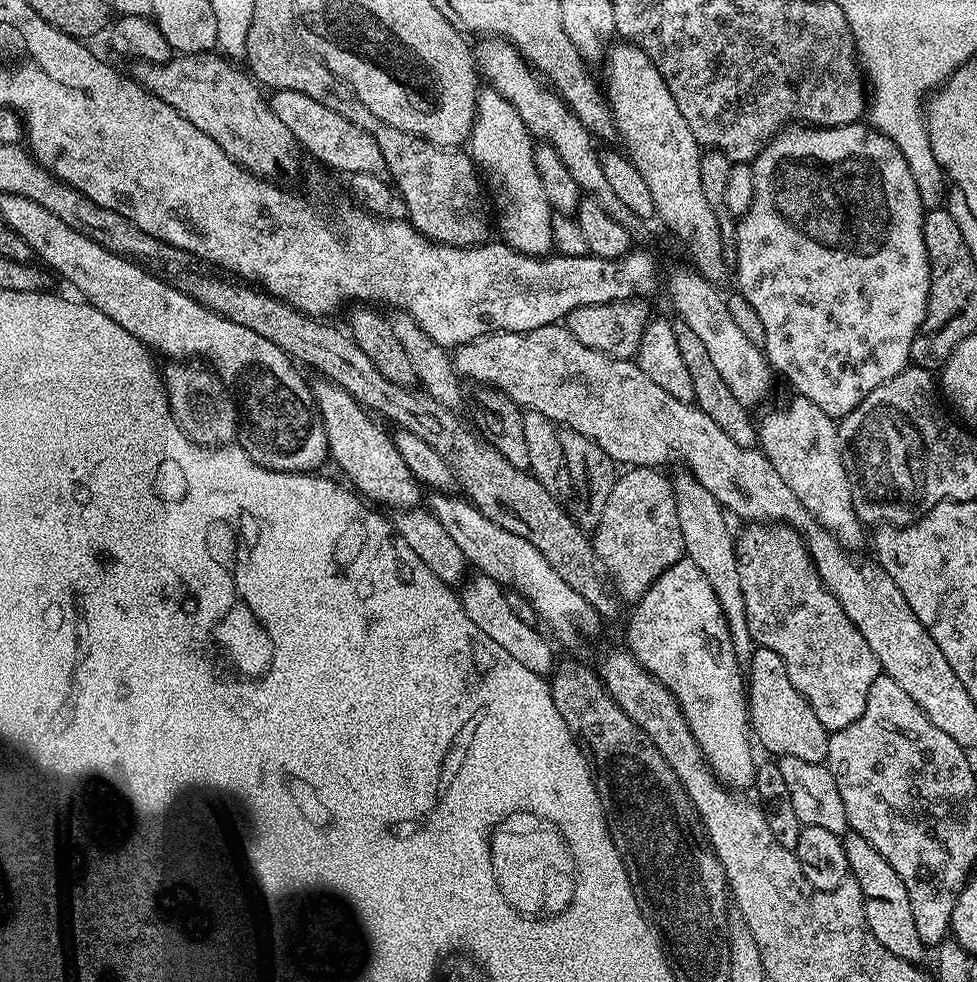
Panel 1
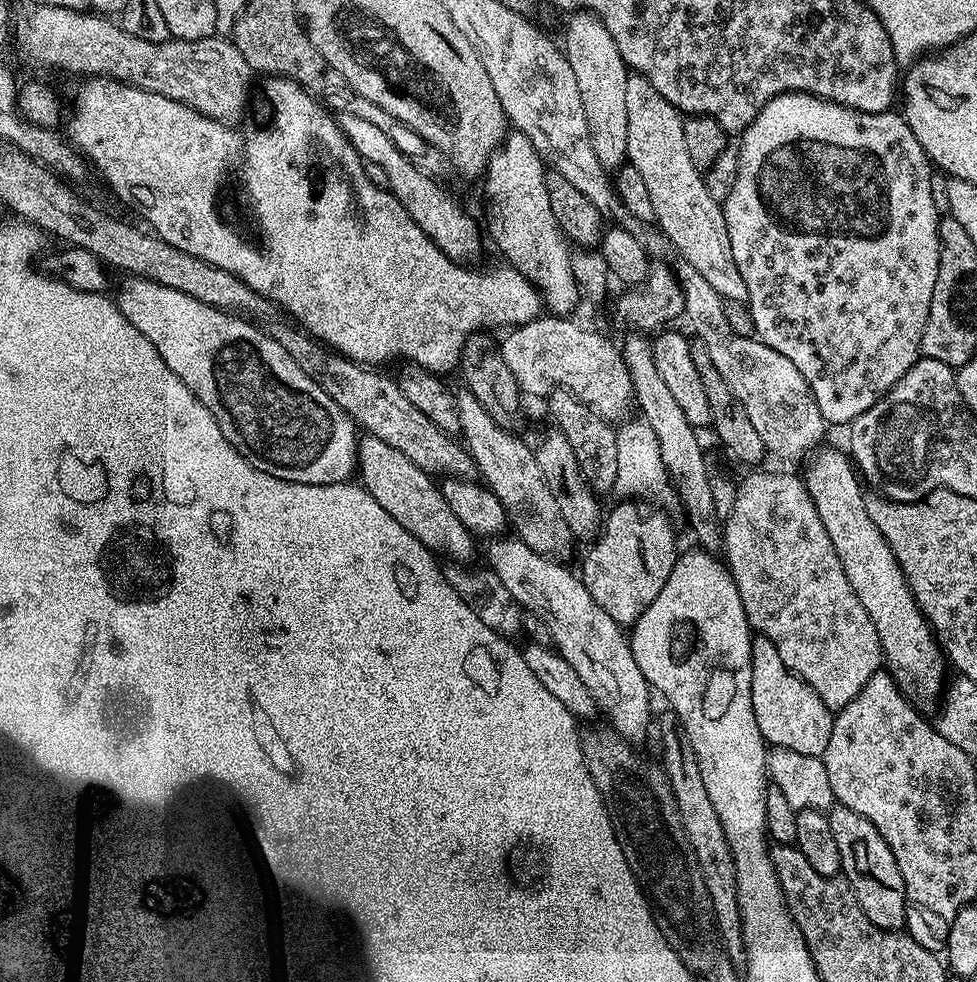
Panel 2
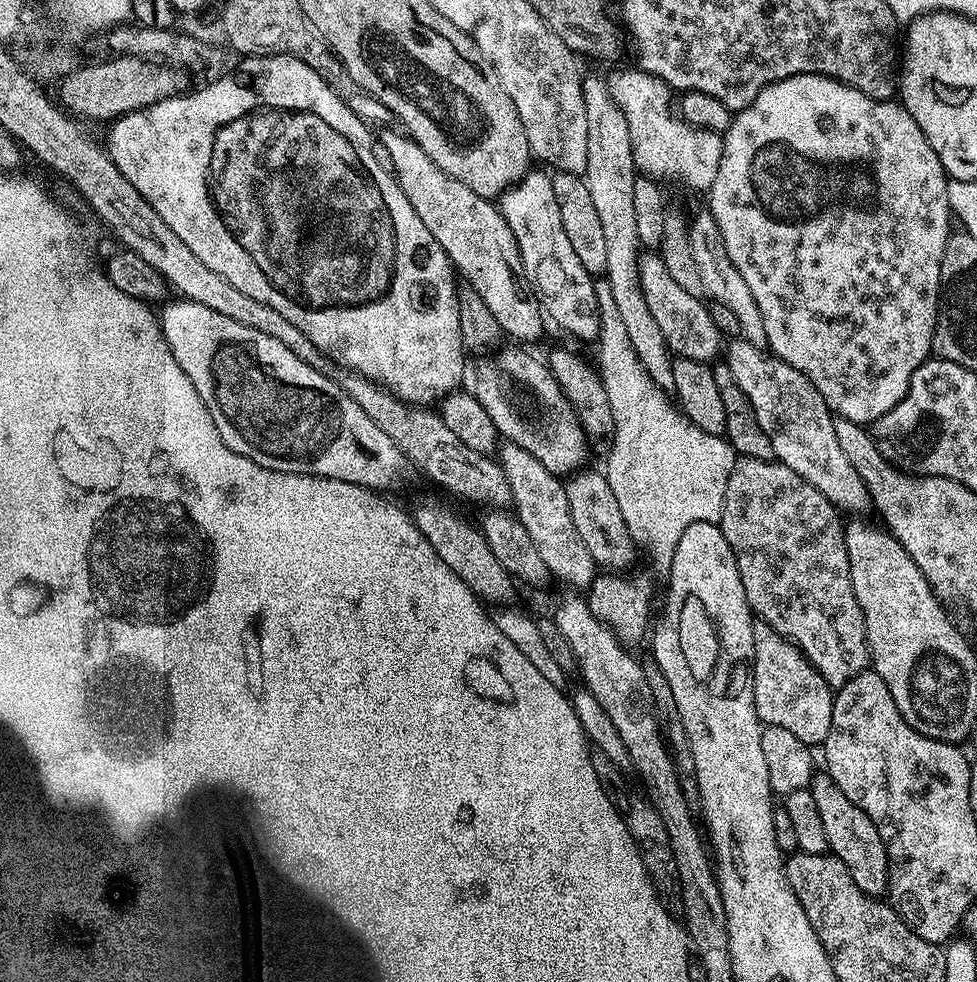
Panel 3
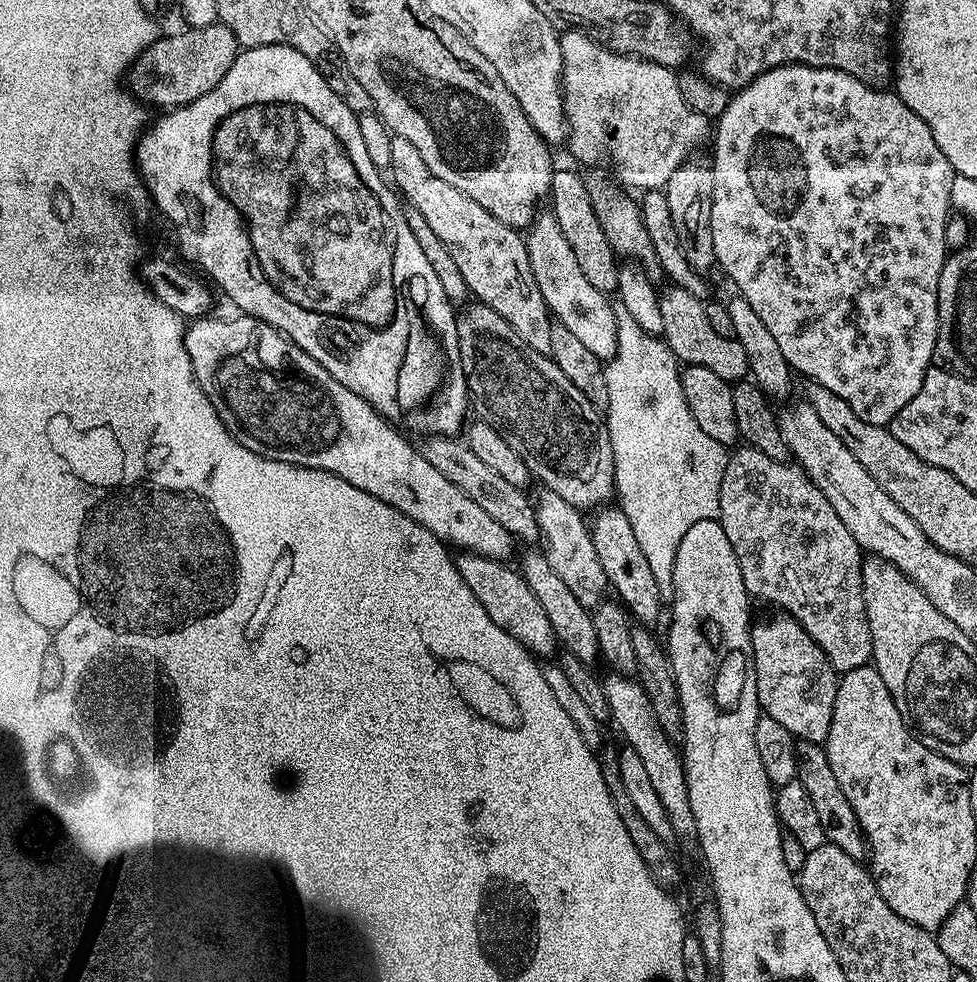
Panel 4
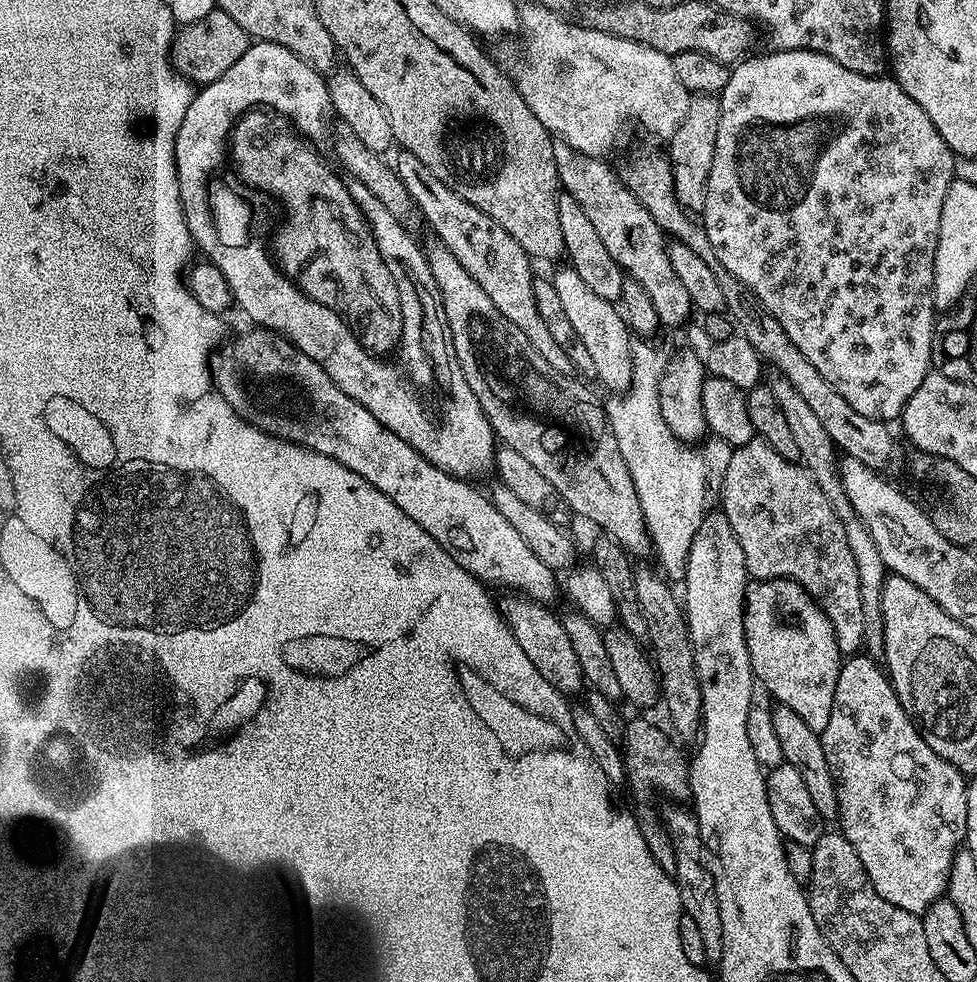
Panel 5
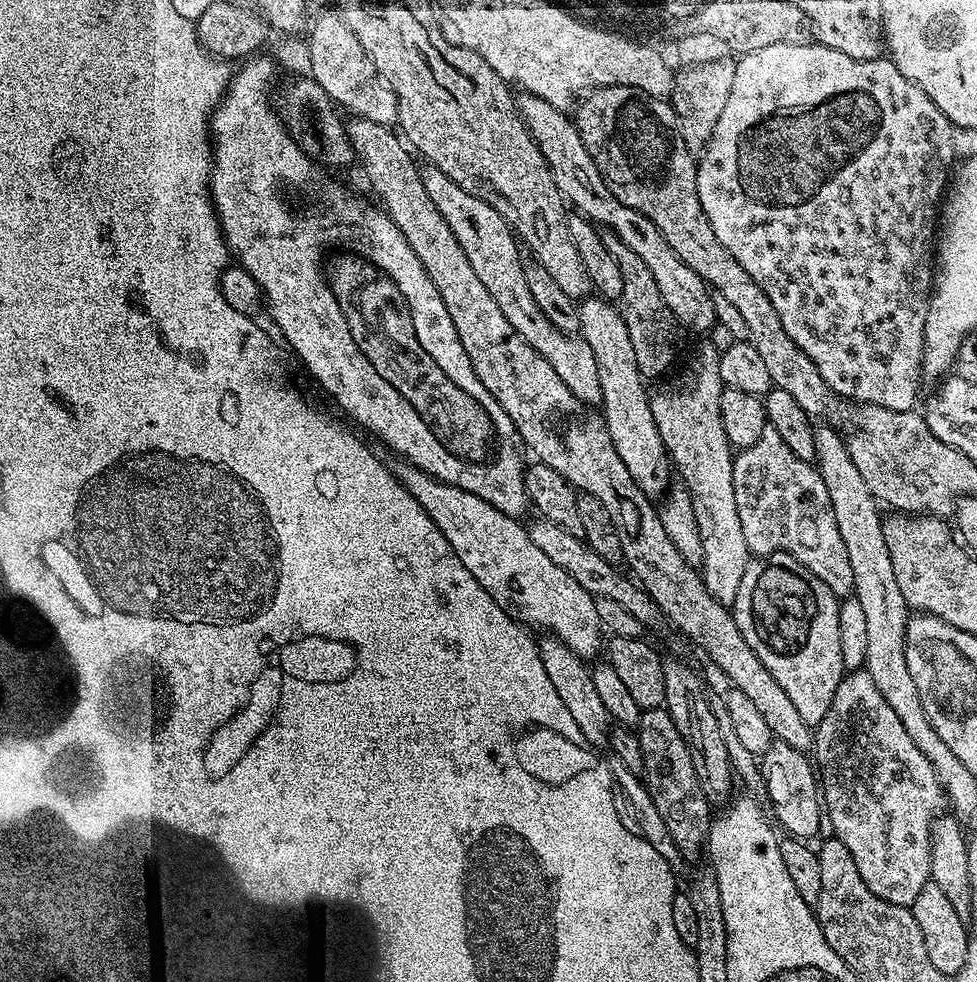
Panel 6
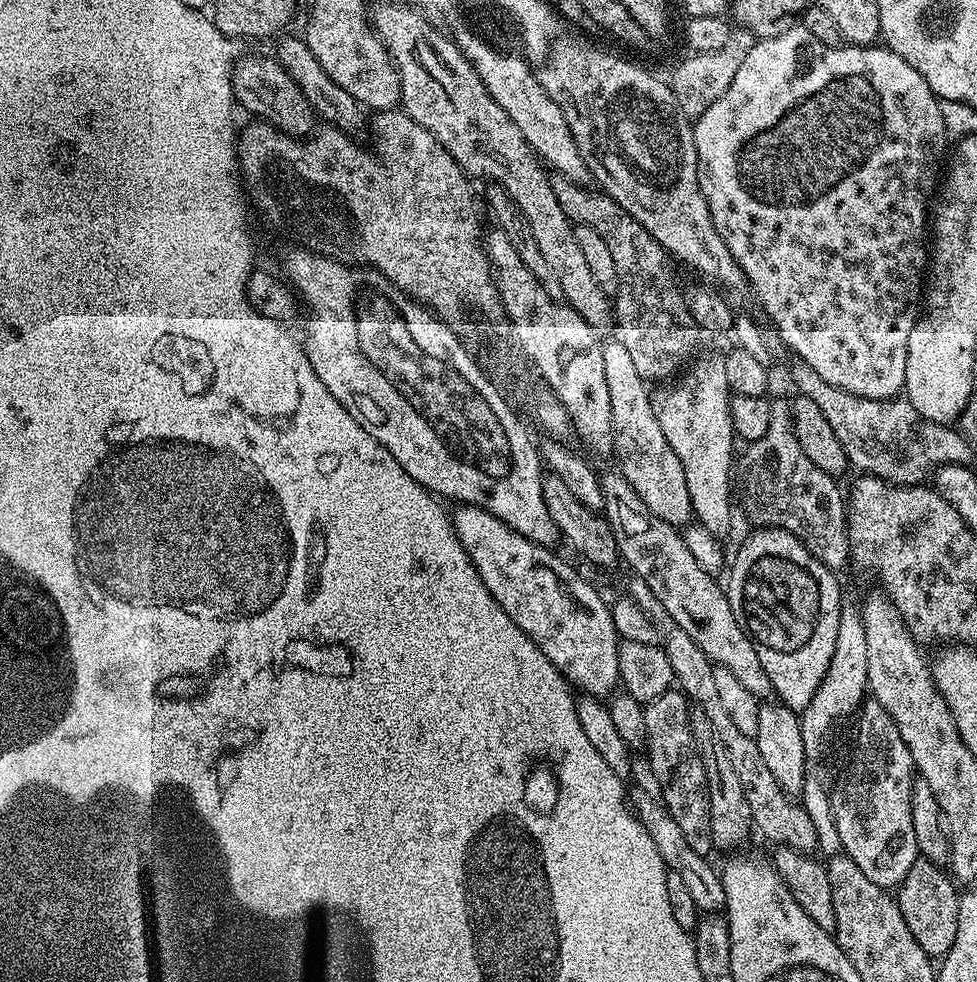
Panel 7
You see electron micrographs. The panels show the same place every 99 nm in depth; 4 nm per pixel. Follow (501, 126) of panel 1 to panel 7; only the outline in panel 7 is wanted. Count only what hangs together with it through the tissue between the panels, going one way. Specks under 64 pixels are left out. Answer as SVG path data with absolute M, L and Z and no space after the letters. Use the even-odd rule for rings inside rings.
M623 342L604 344L602 363L606 366L606 386L610 390L610 418L612 419L611 451L616 451L618 470L634 486L634 494L650 506L650 514L658 514L662 522L683 529L693 523L690 490L686 488L686 470L678 462L678 454L670 450L658 418L654 418L654 406L649 381L638 374L634 362Z

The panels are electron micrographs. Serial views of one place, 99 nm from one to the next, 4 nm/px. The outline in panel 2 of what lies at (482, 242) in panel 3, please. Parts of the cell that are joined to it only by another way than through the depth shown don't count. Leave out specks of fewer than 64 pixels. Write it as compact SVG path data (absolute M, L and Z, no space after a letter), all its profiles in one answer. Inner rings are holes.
M348 112L338 120L340 129L344 131L344 137L354 146L354 150L358 150L358 154L369 165L377 164L384 171L387 187L402 202L402 206L410 214L410 218L414 218L416 225L426 233L434 243L437 244L446 253L451 260L457 262L468 262L471 256L476 256L480 252L480 232L482 236L482 228L476 225L476 220L443 188L440 184L435 184L428 177L429 173L420 165L415 164L410 158L406 158L406 154L402 154L402 150L398 150L398 146L394 146L394 142L390 142L390 138L386 138L386 134L382 134L382 130L378 130L378 126L374 126L374 122L367 116L355 116L354 113Z

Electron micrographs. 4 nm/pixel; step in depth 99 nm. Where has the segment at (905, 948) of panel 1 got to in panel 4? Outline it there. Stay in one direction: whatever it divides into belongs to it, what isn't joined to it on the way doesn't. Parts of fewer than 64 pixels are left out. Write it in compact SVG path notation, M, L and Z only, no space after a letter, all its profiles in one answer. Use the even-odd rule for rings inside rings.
M802 740L797 743L796 774L800 784L806 786L810 802L814 802L818 819L822 822L825 841L838 846L838 850L846 850L850 858L863 861L866 856L866 841L862 826L858 822L858 814L854 814L854 806L850 806L842 786L838 786L838 778L834 778L834 770L830 767L830 758L821 745L813 740Z

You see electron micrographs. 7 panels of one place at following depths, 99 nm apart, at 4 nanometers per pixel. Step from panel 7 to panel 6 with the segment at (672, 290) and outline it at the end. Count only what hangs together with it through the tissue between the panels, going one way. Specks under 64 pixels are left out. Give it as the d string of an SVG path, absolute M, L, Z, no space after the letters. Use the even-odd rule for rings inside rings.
M604 230L601 231L600 237L606 250L614 254L614 262L618 262L618 270L622 270L622 294L618 307L620 317L626 322L626 330L630 330L630 342L634 342L634 358L638 358L638 370L646 378L663 377L677 363L676 332L678 333L678 325L674 314L670 306L662 302L658 282L654 282L654 274L650 274L646 262L642 262L642 258L638 258L638 254L634 254L634 250L626 247L614 233Z

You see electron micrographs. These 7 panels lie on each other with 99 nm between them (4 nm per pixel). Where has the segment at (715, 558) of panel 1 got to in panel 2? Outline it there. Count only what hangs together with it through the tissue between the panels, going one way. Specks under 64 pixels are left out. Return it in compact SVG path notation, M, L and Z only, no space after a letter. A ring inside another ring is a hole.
M628 334L622 343L624 361L626 368L630 370L632 378L632 392L634 395L635 407L641 410L643 419L654 430L658 438L662 460L668 471L668 478L671 487L674 489L674 496L680 499L688 520L692 523L692 532L701 549L716 550L722 544L722 528L715 520L718 505L712 497L714 487L713 480L708 478L708 464L704 461L704 448L700 445L697 429L686 420L678 402L670 394L670 390L662 382L657 367L654 366L654 354L652 353L649 341L640 334Z

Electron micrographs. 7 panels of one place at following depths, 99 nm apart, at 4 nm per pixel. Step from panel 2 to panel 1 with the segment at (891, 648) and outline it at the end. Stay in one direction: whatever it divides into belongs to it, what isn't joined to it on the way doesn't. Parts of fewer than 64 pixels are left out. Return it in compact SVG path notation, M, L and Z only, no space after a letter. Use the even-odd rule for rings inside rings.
M793 395L791 399L781 412L768 412L759 417L758 447L808 513L843 548L857 550L866 544L866 526L858 518L852 501L852 481L840 457L837 421L806 398Z

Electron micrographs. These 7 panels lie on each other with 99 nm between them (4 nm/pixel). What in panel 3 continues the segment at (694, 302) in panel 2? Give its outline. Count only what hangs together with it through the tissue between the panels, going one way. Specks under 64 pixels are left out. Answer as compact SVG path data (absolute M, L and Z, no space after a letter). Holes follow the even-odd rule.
M743 338L731 339L725 345L724 362L730 368L734 382L741 387L746 398L749 398L754 408L754 418L758 418L758 426L766 430L766 438L770 438L770 446L774 446L776 460L794 470L794 474L798 474L806 482L810 482L810 486L822 493L837 510L852 512L848 514L864 514L860 512L869 511L872 508L870 494L858 478L854 466L850 466L850 458L846 458L846 454L842 454L842 446L838 446L838 434L834 430L834 413L826 406L825 399L817 387L800 370L794 369L784 360L765 354L763 349L754 347Z

